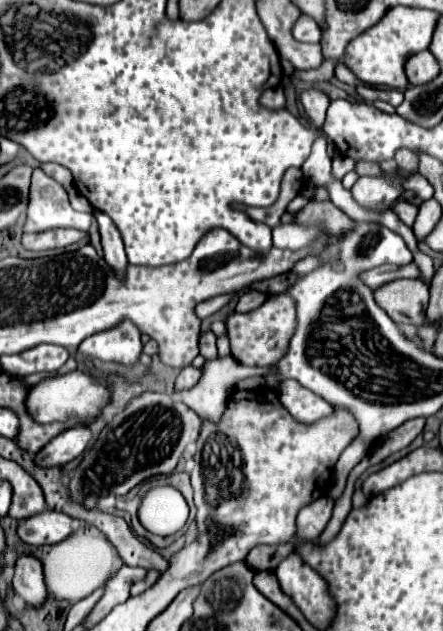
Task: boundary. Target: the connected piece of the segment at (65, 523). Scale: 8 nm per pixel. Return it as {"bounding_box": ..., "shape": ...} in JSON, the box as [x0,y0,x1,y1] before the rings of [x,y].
{"bounding_box":[17,509,73,545],"shape":[[[45,509],[19,521],[17,535],[29,545],[53,545],[73,533],[73,519],[65,513]]]}

